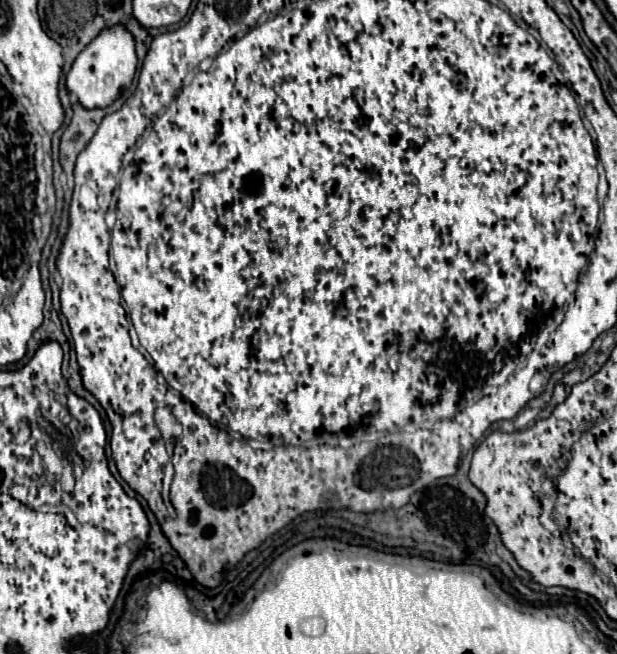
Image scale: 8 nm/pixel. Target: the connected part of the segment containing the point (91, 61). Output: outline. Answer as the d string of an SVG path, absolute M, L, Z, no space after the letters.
M113 24L103 28L95 40L91 40L75 58L69 74L67 88L79 98L85 108L105 108L119 98L119 94L131 86L137 70L135 36L125 24Z

